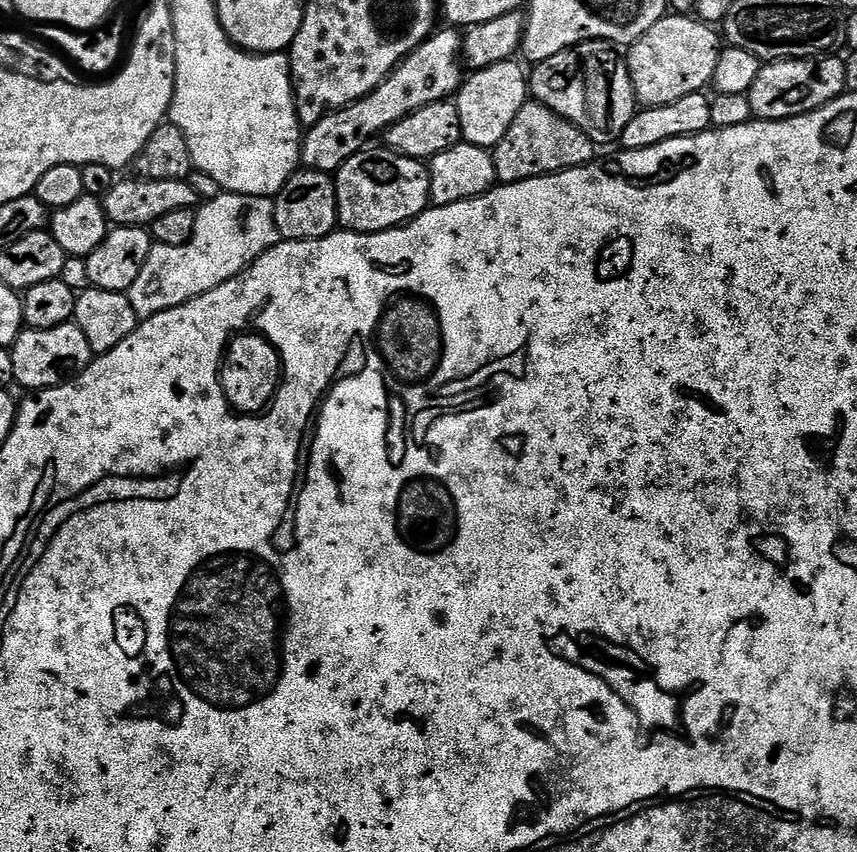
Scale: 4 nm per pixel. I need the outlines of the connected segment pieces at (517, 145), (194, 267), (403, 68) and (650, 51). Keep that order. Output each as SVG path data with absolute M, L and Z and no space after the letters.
M529 102L518 110L510 130L498 142L492 152L496 179L500 184L513 184L539 176L552 176L571 168L583 168L597 159L597 145L578 126L566 118L554 114L544 104Z
M222 194L213 200L203 201L196 212L194 238L190 238L186 246L162 246L153 243L150 258L146 258L146 266L142 266L142 274L134 278L134 286L126 293L129 302L134 306L137 317L147 318L182 306L214 290L214 286L222 286L222 282L230 282L230 278L244 273L263 252L268 252L275 244L281 243L282 237L274 218L275 209L275 203L267 196Z
M455 27L433 31L380 85L361 100L329 112L303 133L300 158L305 169L335 174L355 152L371 145L394 122L439 100L455 97L462 83L462 36Z
M665 14L626 52L637 105L666 106L678 102L678 98L686 98L686 94L704 92L712 83L721 51L722 36L713 25L697 20L692 14Z

